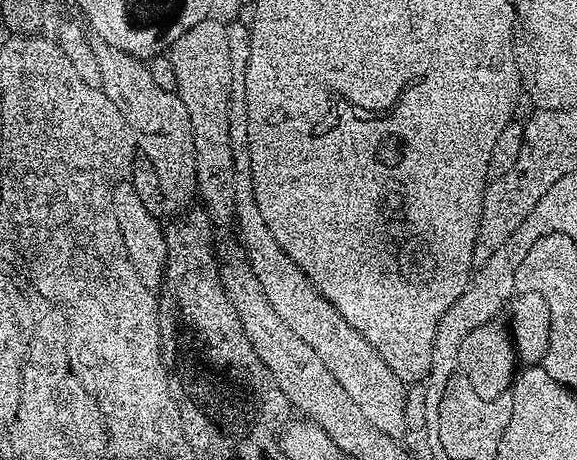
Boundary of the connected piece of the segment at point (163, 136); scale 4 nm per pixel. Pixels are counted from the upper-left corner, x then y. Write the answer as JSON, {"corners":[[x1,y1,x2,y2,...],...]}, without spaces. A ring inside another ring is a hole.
{"corners":[[101,42,94,44,96,66,100,66,100,87,104,95,112,98,112,106,124,114,134,135,137,151,156,166,160,178,163,201,177,210,187,207,195,199,196,150,192,146,192,122,188,122,188,110,177,92,160,90,152,79,149,67,139,57,124,54,116,46]]}

